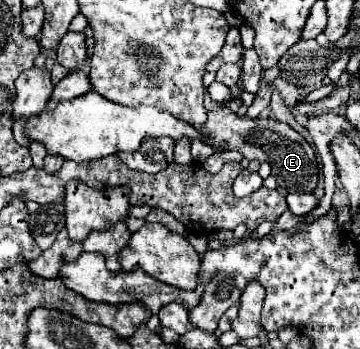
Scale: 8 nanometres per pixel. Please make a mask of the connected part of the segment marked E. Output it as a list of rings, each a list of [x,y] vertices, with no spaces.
[[[221,106],[207,114],[207,122],[201,126],[201,130],[207,130],[207,134],[211,134],[211,142],[205,142],[205,144],[213,146],[215,150],[237,150],[247,160],[269,162],[271,174],[275,176],[277,184],[285,188],[287,192],[313,192],[315,190],[317,178],[319,178],[315,150],[289,124],[279,122],[275,118],[253,120],[249,116],[237,116],[229,108]]]

